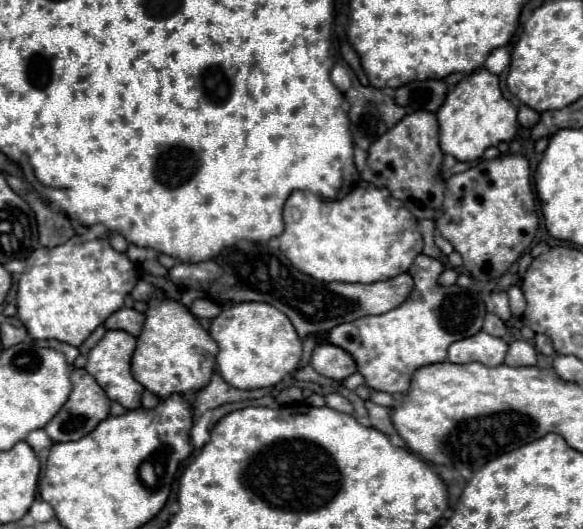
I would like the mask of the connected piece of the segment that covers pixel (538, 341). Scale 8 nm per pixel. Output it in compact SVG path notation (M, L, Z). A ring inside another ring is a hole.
M537 334L535 336L535 348L541 352L541 354L547 354L547 356L553 356L555 350L553 350L553 344L549 342L549 338L545 334Z

